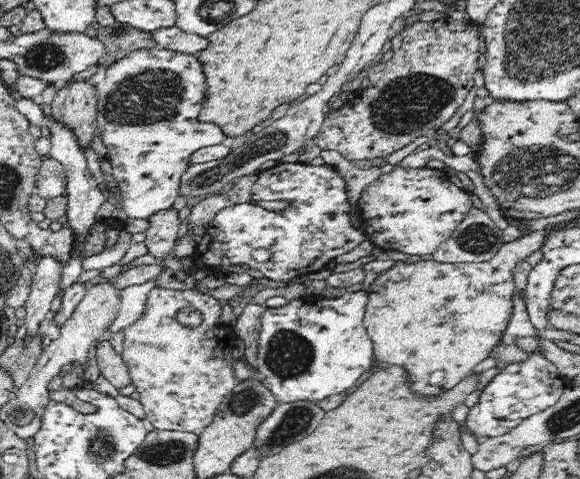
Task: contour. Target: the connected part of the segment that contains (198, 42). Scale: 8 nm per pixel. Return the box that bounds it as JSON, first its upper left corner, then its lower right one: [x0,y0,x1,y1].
[151,25,208,55]

